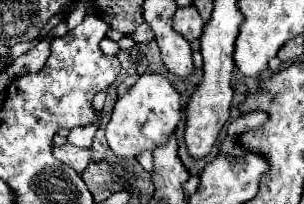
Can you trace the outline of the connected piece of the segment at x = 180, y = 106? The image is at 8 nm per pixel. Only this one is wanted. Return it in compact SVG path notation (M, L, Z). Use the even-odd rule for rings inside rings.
M143 74L133 88L117 100L111 120L105 128L107 142L111 150L121 158L137 158L143 152L153 152L155 148L163 146L177 130L183 120L185 104L181 100L179 90L165 74Z

